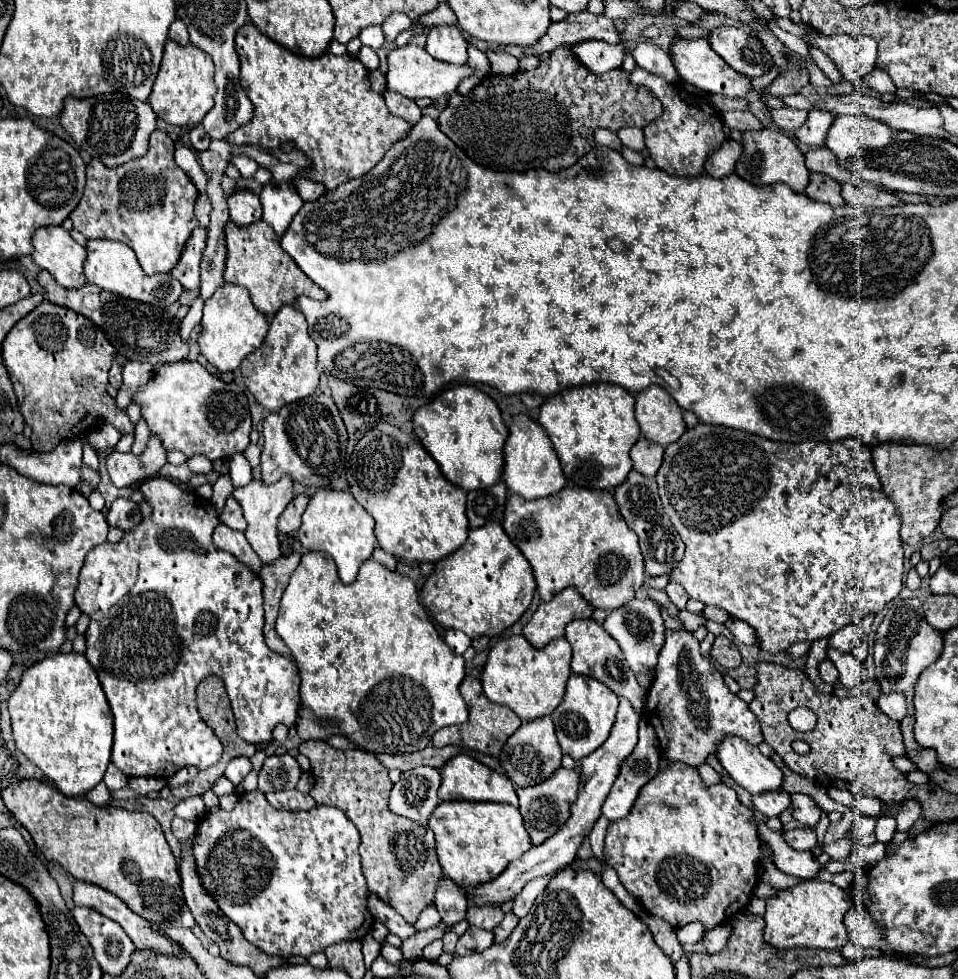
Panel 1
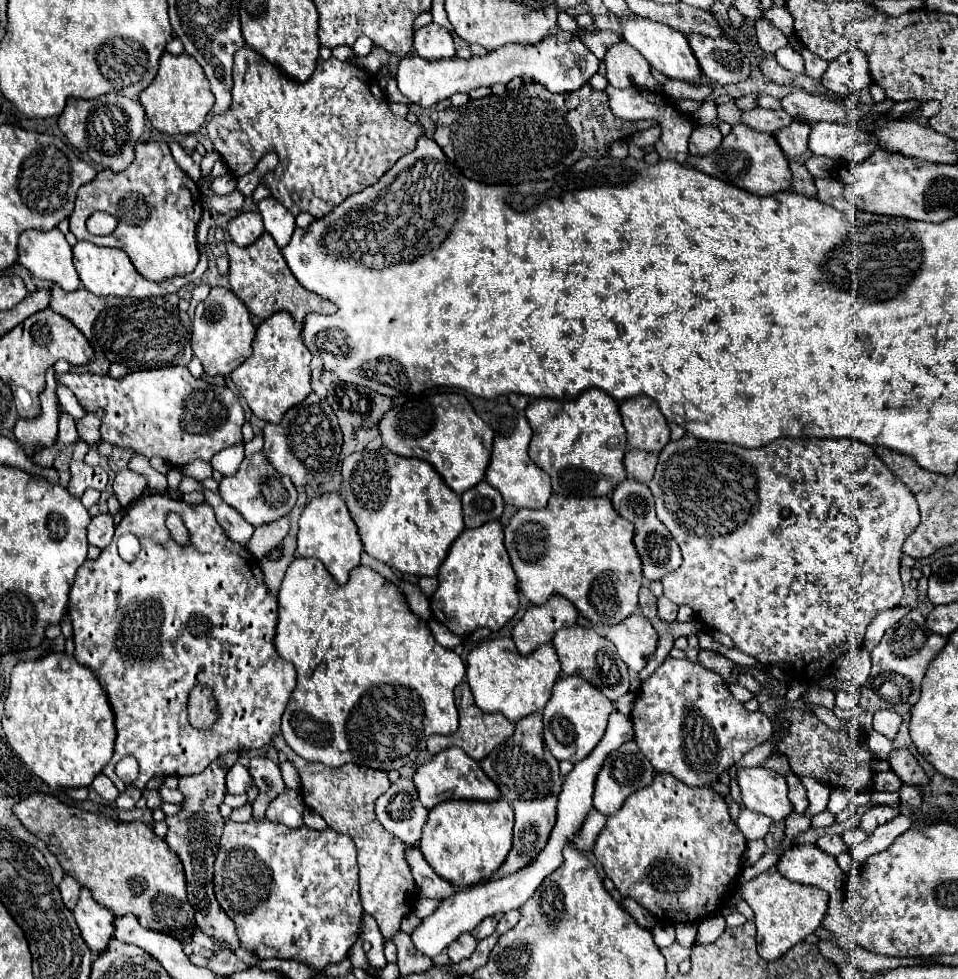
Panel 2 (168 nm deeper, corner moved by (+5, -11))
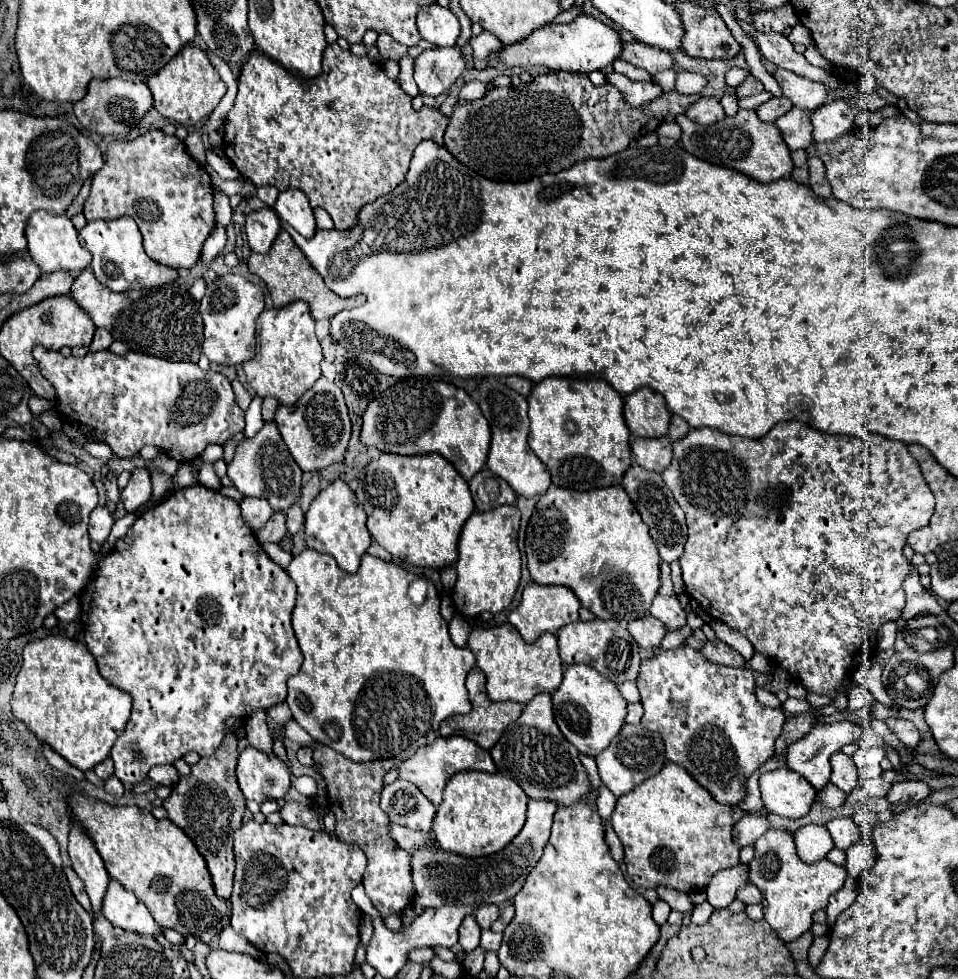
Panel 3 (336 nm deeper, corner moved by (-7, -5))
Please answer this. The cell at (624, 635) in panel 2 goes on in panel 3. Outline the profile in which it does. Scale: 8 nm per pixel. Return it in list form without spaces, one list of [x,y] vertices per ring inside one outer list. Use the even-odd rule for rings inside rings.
[[[643,616],[639,620],[633,620],[629,626],[627,626],[629,634],[635,638],[635,642],[641,646],[641,648],[657,648],[659,642],[665,638],[667,634],[667,628],[665,624],[661,624],[657,618],[653,616]]]

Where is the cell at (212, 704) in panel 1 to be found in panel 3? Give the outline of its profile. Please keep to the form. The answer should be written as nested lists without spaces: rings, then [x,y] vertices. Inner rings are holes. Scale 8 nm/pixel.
[[[229,734],[225,736],[219,750],[209,756],[201,758],[193,768],[191,776],[181,776],[179,784],[173,786],[171,798],[163,802],[165,810],[169,812],[169,820],[179,826],[197,846],[199,854],[205,858],[207,870],[213,880],[215,894],[219,898],[229,900],[233,892],[233,870],[235,870],[235,858],[233,858],[233,832],[239,830],[243,810],[245,810],[245,796],[239,790],[237,778],[235,778],[235,764],[237,764],[237,736]]]

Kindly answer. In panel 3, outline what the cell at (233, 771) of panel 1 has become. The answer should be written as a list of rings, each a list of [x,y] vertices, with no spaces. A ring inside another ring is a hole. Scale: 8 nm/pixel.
[[[245,748],[237,762],[237,780],[245,798],[263,802],[279,800],[291,786],[291,774],[277,756]]]

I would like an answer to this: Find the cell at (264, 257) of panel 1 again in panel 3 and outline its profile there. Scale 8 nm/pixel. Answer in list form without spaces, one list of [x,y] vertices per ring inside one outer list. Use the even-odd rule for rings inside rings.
[[[281,230],[271,246],[271,250],[267,254],[257,254],[257,252],[251,252],[251,256],[247,258],[247,266],[251,270],[251,274],[259,276],[269,294],[271,294],[271,300],[273,304],[279,308],[279,306],[287,306],[289,302],[293,300],[303,300],[309,304],[311,308],[311,316],[313,320],[321,320],[321,318],[331,318],[333,314],[341,312],[341,310],[347,310],[347,308],[355,308],[355,306],[361,306],[365,302],[365,298],[361,296],[353,296],[353,298],[339,298],[339,296],[333,296],[333,292],[325,286],[323,278],[311,268],[309,260],[303,256],[303,252],[295,246],[293,238]]]

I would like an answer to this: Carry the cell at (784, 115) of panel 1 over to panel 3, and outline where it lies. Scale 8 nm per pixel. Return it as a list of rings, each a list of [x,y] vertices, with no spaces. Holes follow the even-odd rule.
[[[781,96],[781,98],[771,98],[769,102],[761,104],[755,112],[763,122],[777,122],[777,118],[785,116],[785,112],[789,112],[791,108],[793,108],[793,102]]]

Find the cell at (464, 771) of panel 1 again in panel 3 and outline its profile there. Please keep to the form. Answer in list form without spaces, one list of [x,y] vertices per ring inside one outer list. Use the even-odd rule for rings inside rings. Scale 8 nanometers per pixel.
[[[449,736],[449,738],[437,738],[433,744],[419,748],[411,758],[407,758],[399,768],[399,778],[413,782],[435,806],[441,804],[443,790],[447,786],[447,780],[453,778],[453,774],[467,772],[467,770],[479,770],[495,774],[495,764],[487,750],[479,748],[475,742],[463,738],[463,736]]]

